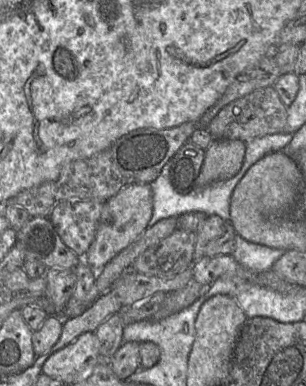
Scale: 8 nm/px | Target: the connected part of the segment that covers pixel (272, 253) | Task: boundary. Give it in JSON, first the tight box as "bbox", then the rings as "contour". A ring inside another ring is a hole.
{"bbox":[232,235,285,273],"contour":[[[235,235],[235,248],[232,257],[244,268],[261,273],[272,268],[274,263],[285,253],[284,250],[255,244]]]}

